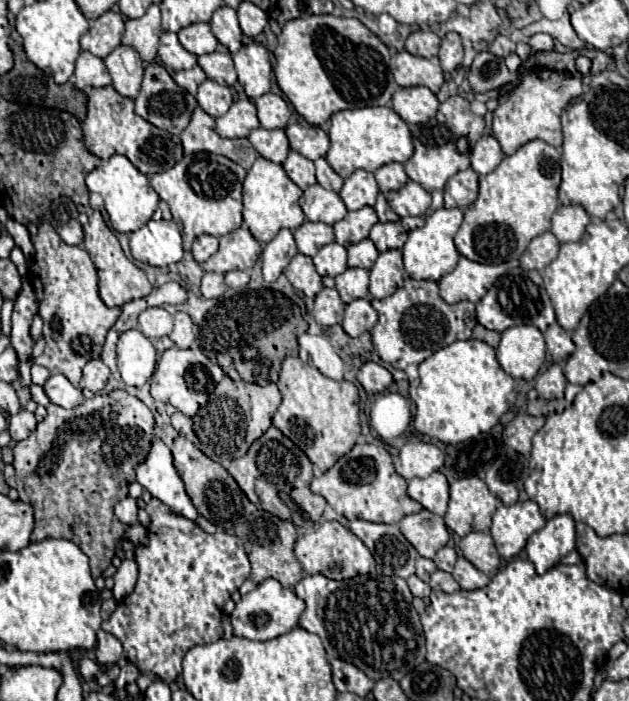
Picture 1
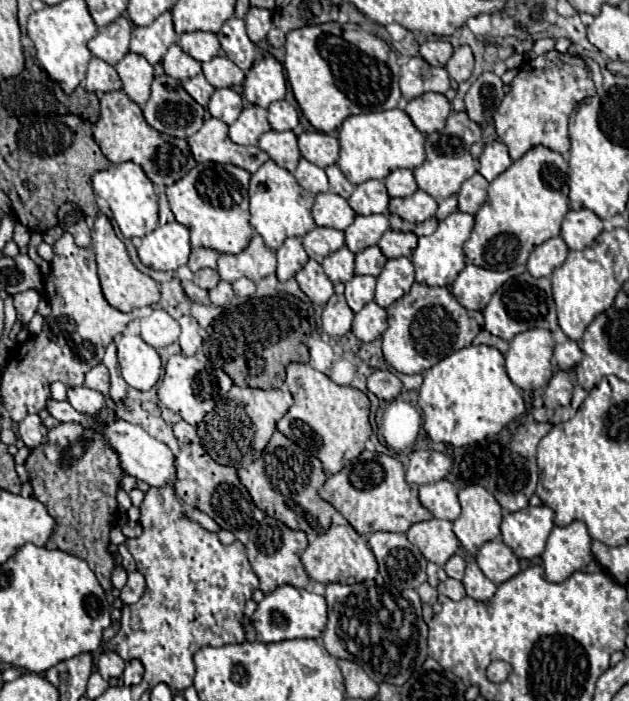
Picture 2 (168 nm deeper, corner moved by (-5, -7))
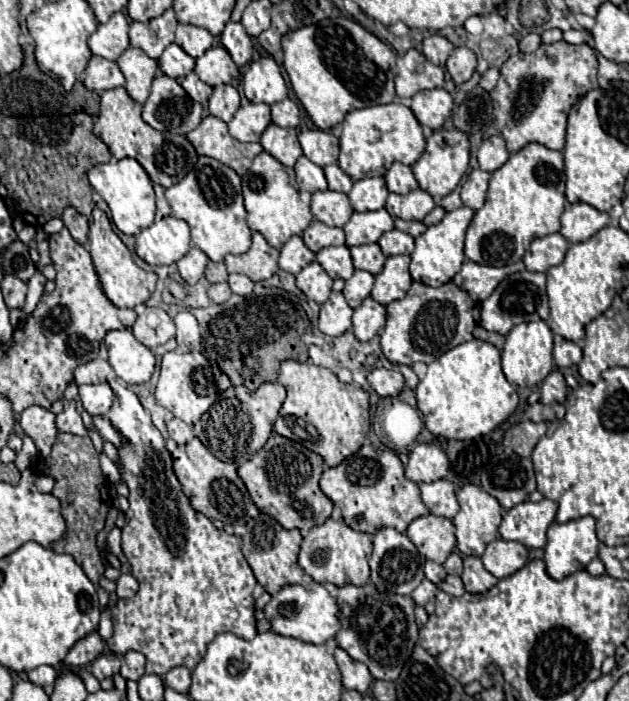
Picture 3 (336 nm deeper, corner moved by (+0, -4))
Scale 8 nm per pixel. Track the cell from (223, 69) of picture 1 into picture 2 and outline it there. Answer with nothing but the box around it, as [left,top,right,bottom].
[203,56,245,88]

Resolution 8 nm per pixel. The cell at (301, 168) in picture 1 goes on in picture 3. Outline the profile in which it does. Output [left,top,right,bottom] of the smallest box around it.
[294,155,328,193]

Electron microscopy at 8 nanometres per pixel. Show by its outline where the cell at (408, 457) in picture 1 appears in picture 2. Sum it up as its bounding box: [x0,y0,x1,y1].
[407,450,451,484]

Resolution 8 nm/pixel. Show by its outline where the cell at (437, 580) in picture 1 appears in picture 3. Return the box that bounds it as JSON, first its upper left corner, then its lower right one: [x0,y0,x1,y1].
[438,575,464,597]

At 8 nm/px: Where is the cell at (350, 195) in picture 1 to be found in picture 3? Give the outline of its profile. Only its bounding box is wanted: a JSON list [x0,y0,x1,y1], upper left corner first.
[348,177,388,211]

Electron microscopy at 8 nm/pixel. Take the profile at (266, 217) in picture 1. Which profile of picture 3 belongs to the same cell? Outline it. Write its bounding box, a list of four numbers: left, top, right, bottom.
[242,151,312,249]

